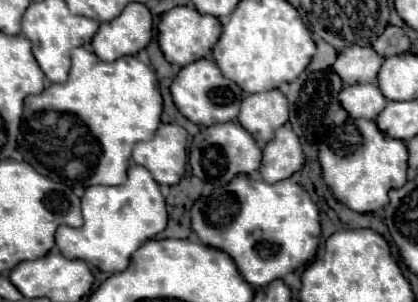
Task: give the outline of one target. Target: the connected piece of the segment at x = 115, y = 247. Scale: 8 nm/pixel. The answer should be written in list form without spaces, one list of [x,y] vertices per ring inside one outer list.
[[[144,166],[128,168],[128,180],[120,186],[90,186],[82,196],[82,228],[60,226],[56,246],[66,258],[78,258],[104,272],[126,270],[130,256],[166,228],[168,212],[158,184]]]

